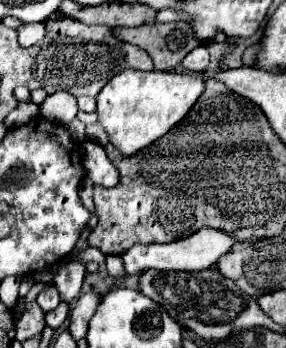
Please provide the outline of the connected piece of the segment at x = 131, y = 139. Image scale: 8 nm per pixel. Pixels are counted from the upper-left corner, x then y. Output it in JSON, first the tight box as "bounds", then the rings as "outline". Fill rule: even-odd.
{"bounds":[96,69,204,155],"outline":[[[126,69],[104,85],[96,97],[98,123],[110,137],[110,143],[124,155],[132,155],[156,139],[164,137],[192,109],[204,91],[204,79],[170,71]]]}

